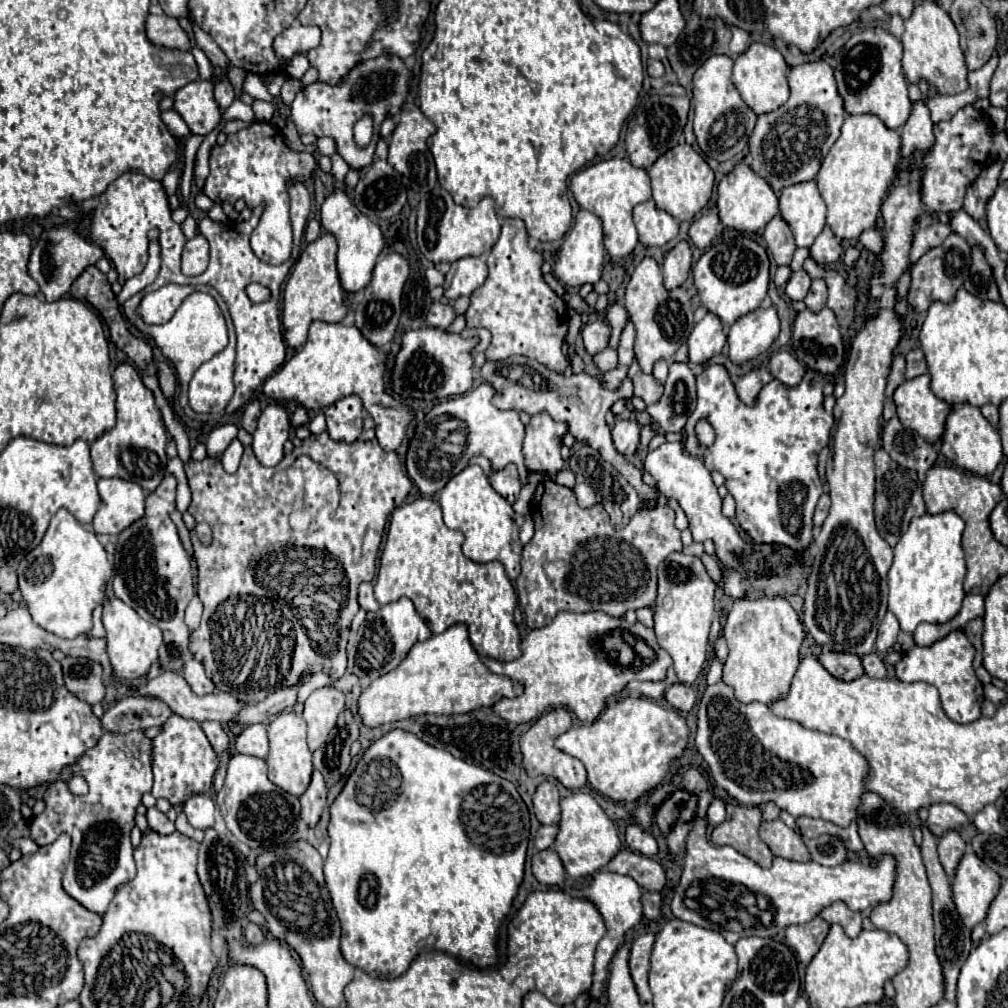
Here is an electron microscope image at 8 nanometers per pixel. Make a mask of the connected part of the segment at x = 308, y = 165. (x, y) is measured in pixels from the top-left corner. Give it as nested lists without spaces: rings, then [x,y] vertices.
[[[255,121],[251,127],[241,129],[239,133],[227,135],[225,145],[211,149],[211,173],[205,181],[205,195],[215,203],[235,203],[243,199],[249,209],[263,205],[259,225],[253,229],[251,247],[261,261],[271,265],[281,265],[291,255],[291,219],[289,219],[289,191],[287,183],[293,181],[305,183],[317,167],[317,159],[305,151],[293,151],[287,147],[283,133],[271,123]]]

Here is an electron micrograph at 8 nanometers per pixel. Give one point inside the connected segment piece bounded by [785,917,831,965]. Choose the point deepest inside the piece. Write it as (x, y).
(807, 939)

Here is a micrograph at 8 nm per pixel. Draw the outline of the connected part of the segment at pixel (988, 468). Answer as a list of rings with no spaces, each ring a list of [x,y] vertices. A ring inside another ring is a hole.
[[[969,403],[955,405],[953,413],[947,417],[947,429],[945,429],[939,449],[955,465],[959,465],[975,475],[981,475],[981,477],[991,475],[997,469],[997,465],[1003,461],[1001,437],[997,433],[997,429],[991,427],[989,421],[981,415],[981,411],[977,407],[971,407]]]

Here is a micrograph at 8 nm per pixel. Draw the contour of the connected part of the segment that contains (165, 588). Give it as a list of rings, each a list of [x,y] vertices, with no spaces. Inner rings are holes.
[[[167,475],[161,485],[147,497],[145,501],[145,517],[141,521],[135,521],[129,525],[129,529],[123,529],[117,539],[115,547],[115,579],[113,579],[113,591],[115,597],[125,601],[129,607],[133,607],[145,621],[155,623],[163,631],[163,645],[159,649],[159,661],[163,669],[181,671],[183,663],[191,657],[189,653],[189,631],[183,621],[185,609],[189,601],[193,599],[195,585],[193,585],[193,571],[191,571],[191,559],[181,545],[181,539],[177,535],[177,527],[171,521],[171,513],[175,511],[175,477]]]

